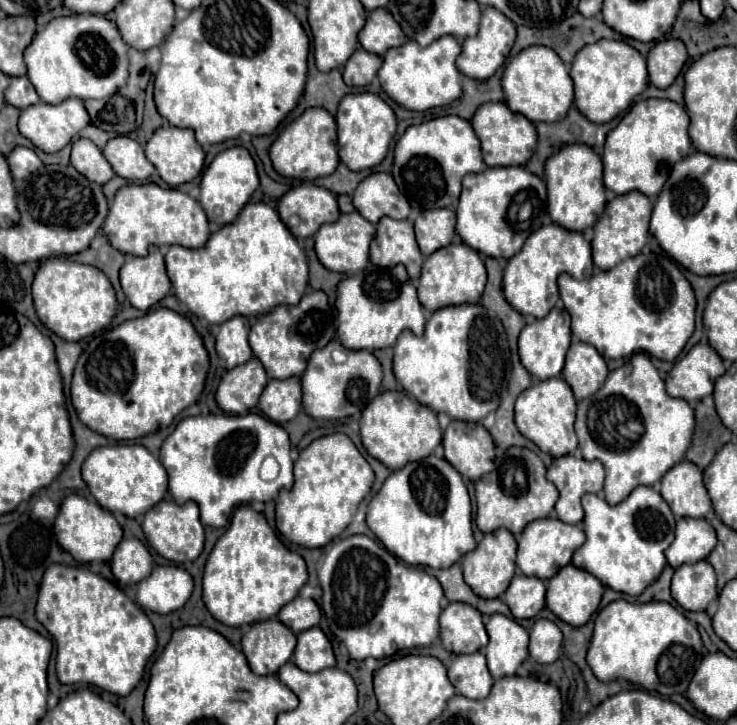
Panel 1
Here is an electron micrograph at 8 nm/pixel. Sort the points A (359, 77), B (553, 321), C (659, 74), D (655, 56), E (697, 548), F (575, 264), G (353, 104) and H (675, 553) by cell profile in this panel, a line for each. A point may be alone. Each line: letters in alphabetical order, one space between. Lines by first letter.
A
B
C D
E H
F
G

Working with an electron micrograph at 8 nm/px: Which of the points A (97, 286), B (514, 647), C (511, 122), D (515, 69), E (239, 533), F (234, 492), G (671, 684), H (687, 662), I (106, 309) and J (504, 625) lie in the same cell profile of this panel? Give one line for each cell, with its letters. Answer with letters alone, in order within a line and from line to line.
A I
B J
C
D
E
F
G H

